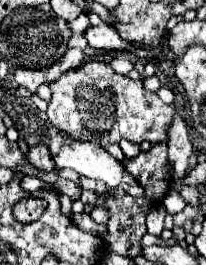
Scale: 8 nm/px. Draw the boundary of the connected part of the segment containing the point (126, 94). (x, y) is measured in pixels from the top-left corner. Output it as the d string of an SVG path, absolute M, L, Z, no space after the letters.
M92 60L80 68L64 72L56 82L50 82L52 100L48 102L48 120L64 136L78 136L94 144L118 142L122 138L140 144L144 140L156 144L166 140L166 130L174 116L174 106L164 104L154 92L144 90L140 80L130 80L116 74L108 62Z

